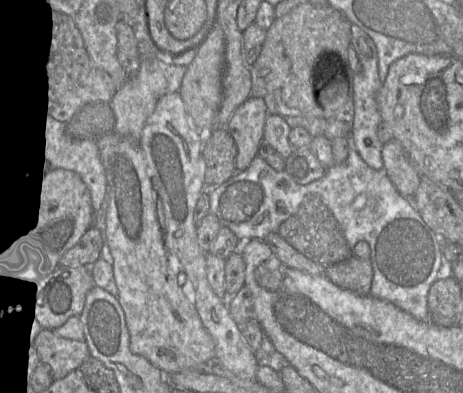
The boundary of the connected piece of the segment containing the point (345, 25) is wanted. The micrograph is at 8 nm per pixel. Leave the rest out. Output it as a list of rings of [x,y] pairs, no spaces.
[[[305,1],[289,13],[282,17],[278,17],[274,20],[272,25],[267,29],[265,42],[263,44],[261,53],[256,62],[251,66],[251,77],[252,77],[252,89],[251,96],[259,97],[264,99],[269,114],[275,114],[281,116],[289,125],[289,127],[302,127],[306,129],[312,137],[325,136],[329,140],[333,140],[337,137],[350,136],[353,121],[354,121],[354,91],[353,91],[353,71],[348,61],[348,48],[351,45],[352,23],[346,18],[346,16],[339,10],[327,6],[315,6]]]

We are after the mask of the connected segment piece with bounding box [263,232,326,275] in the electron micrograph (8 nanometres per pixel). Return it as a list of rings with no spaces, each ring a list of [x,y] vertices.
[[[278,232],[268,234],[263,241],[281,263],[289,268],[297,269],[311,275],[325,274],[325,266],[322,266],[296,250],[285,241]]]

